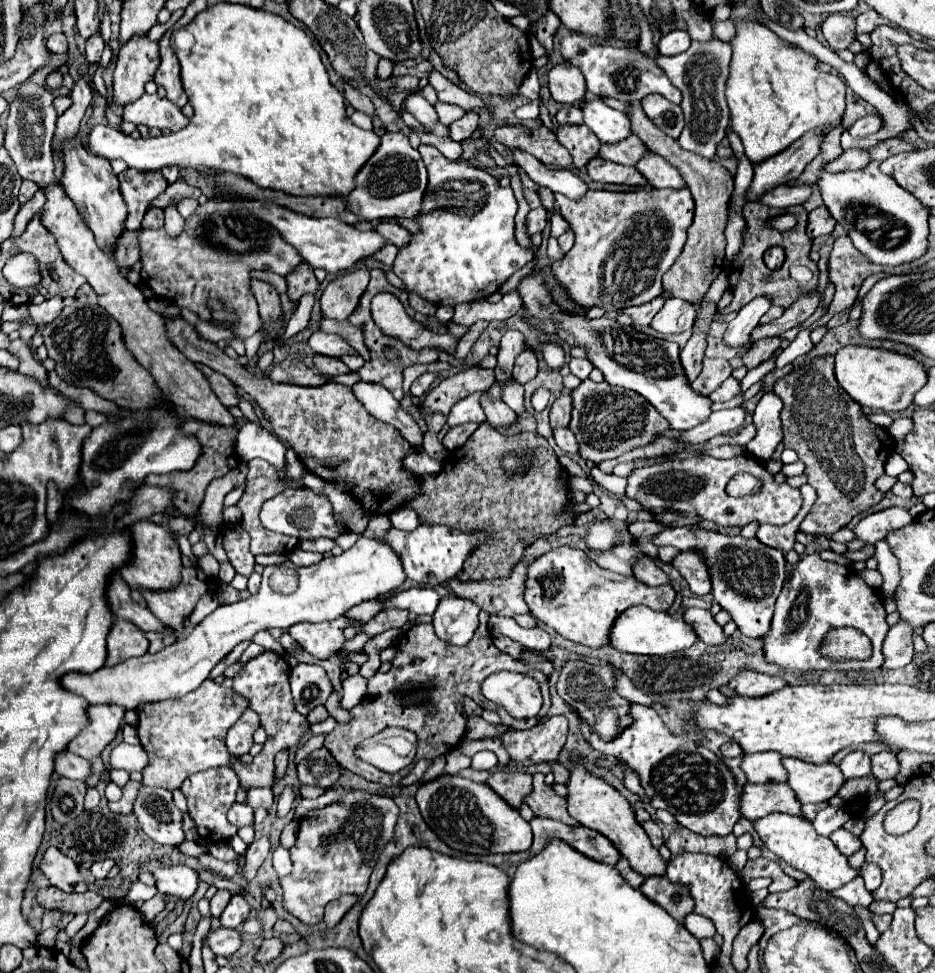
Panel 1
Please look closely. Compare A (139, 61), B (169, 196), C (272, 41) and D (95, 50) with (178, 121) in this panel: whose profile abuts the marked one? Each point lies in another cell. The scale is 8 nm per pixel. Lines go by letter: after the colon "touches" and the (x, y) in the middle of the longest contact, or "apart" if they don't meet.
A: touches (134, 101)
B: apart
C: touches (182, 129)
D: apart

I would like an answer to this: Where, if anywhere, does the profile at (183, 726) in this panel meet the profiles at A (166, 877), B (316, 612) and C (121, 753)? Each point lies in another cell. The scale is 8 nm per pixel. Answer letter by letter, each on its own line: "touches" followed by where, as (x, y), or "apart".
A: apart
B: touches (172, 698)
C: touches (145, 753)

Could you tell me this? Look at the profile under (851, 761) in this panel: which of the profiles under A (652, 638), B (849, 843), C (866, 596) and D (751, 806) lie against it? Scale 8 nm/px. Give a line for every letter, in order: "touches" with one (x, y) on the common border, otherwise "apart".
A: apart
B: apart
C: apart
D: apart

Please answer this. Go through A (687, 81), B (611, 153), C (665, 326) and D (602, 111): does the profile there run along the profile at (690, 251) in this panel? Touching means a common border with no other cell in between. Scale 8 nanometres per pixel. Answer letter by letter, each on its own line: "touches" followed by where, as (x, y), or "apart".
A: touches (693, 151)
B: touches (641, 139)
C: touches (684, 299)
D: touches (629, 123)

